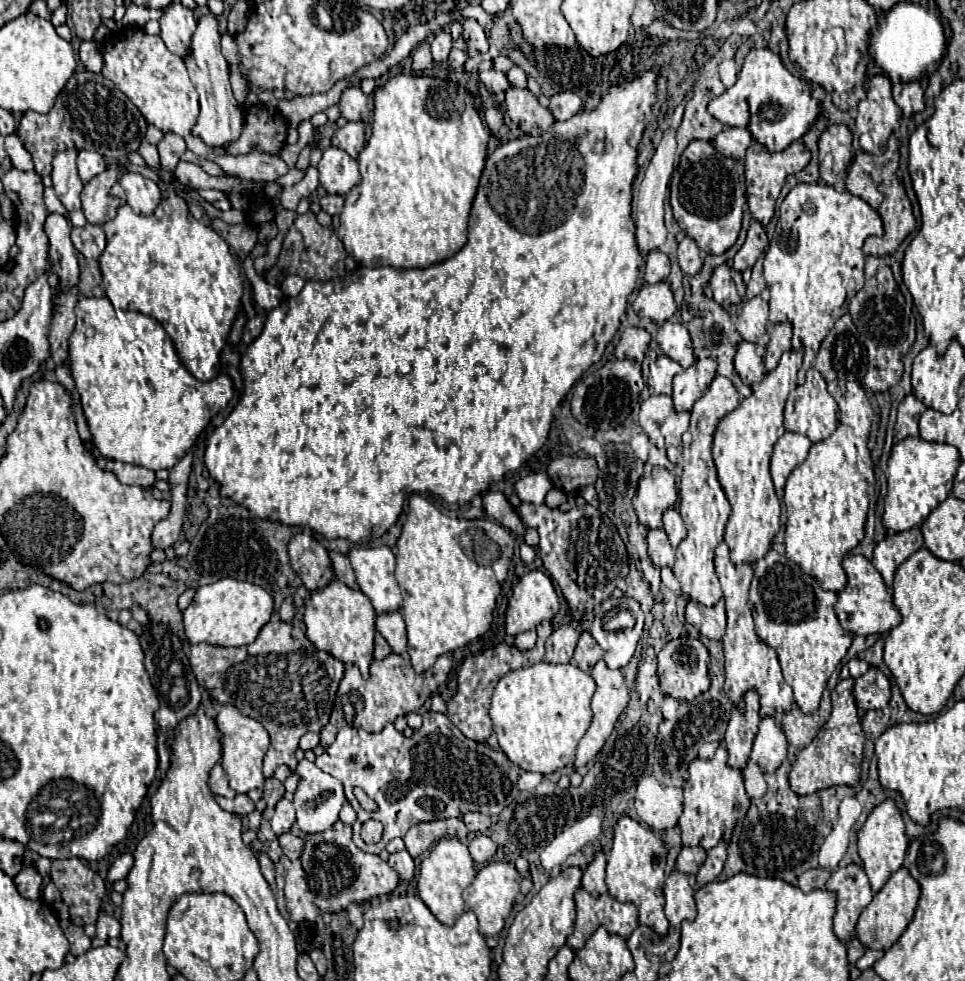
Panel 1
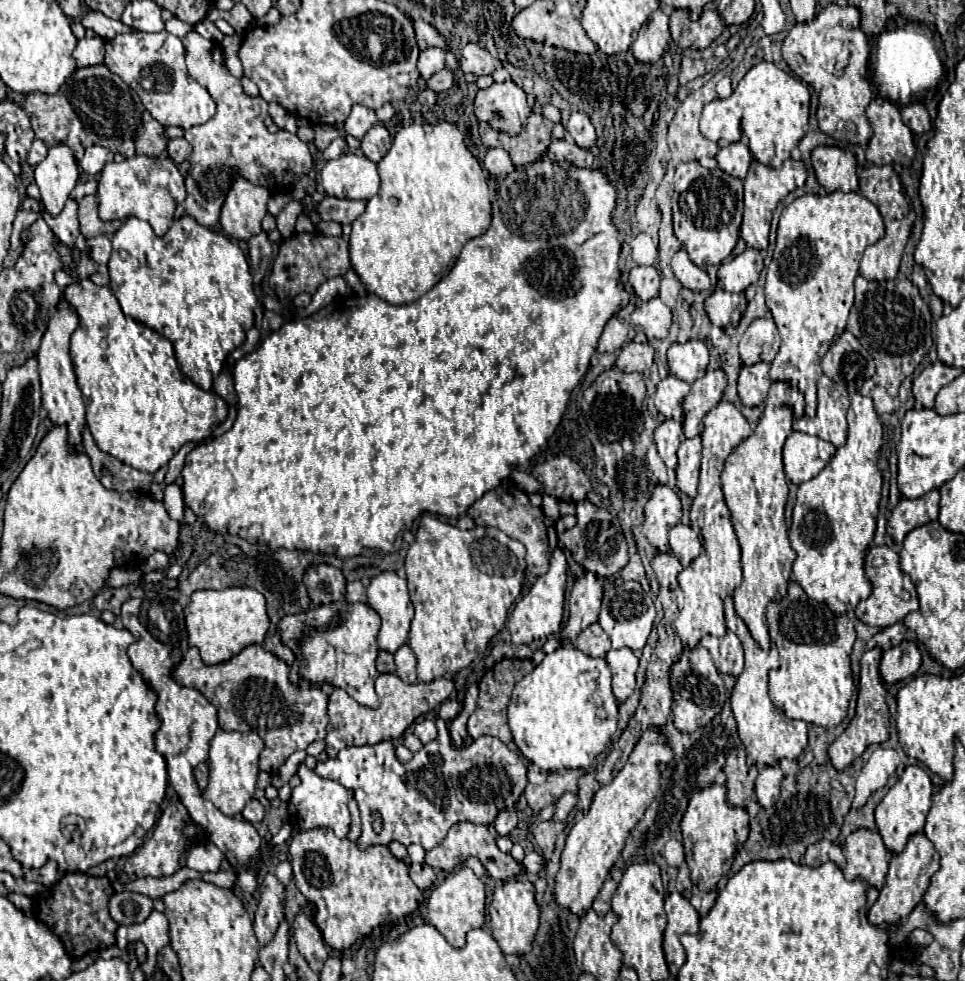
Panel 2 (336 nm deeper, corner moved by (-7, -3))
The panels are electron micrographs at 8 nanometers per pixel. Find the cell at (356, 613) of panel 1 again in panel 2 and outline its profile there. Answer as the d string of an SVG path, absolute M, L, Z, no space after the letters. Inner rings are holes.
M330 603L296 615L284 615L278 623L280 641L292 649L300 661L300 677L312 685L332 683L344 689L364 707L378 707L380 699L374 691L376 671L376 635L380 631L378 613L364 603Z

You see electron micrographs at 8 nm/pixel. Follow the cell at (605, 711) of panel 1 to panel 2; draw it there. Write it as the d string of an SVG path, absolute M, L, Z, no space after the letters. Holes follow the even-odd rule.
M622 647L622 649L610 649L606 661L612 669L612 689L616 699L618 701L628 699L636 687L634 675L638 669L638 657L634 655L632 649Z

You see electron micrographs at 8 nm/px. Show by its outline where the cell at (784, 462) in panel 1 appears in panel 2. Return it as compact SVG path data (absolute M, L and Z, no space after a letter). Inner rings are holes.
M794 431L784 445L784 471L786 477L800 485L816 477L832 459L836 447L820 437Z

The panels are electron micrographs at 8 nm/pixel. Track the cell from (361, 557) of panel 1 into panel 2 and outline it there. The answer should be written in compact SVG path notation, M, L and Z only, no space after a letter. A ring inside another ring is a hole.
M380 573L374 577L368 585L368 605L382 619L378 647L396 653L404 643L408 643L408 631L414 617L406 579L396 573Z

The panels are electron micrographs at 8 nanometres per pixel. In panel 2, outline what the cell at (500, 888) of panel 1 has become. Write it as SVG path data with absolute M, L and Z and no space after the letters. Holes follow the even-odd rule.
M508 879L504 885L496 887L494 897L490 901L488 907L488 915L490 915L490 927L492 927L492 937L498 941L500 949L508 955L508 953L516 953L516 955L524 955L532 949L536 931L538 931L538 917L540 917L540 909L534 901L534 885L530 881L524 879Z

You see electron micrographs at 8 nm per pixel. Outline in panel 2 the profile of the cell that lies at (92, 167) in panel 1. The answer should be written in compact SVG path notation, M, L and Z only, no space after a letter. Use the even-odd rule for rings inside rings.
M92 145L92 147L86 149L86 153L84 153L82 161L80 161L80 167L82 167L82 171L88 173L88 175L98 175L98 173L102 171L104 163L112 161L112 157L114 157L114 155L112 155L108 149L98 147L98 145Z

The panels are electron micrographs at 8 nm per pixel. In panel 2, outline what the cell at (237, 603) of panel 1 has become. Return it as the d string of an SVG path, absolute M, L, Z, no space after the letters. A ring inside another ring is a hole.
M228 587L222 591L194 591L190 603L184 609L188 643L198 647L206 665L218 665L238 655L248 645L260 645L268 631L266 599L250 587Z

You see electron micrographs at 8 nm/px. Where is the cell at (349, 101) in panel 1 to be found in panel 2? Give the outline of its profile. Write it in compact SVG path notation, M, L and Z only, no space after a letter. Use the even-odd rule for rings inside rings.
M354 105L352 113L348 115L348 119L344 123L344 131L356 139L362 139L368 133L368 129L376 123L378 123L378 119L372 109L368 109L364 105Z

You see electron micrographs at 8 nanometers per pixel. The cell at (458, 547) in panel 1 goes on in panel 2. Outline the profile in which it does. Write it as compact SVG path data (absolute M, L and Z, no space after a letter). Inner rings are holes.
M424 515L416 541L405 559L408 590L416 615L410 629L410 647L418 661L418 679L428 683L446 673L468 667L482 655L490 639L504 627L510 605L520 595L524 569L524 545L496 527L462 531L454 525Z

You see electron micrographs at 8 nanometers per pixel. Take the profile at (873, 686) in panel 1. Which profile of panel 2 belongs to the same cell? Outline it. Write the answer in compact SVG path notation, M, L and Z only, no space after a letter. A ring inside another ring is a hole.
M902 641L900 645L884 651L880 661L880 675L884 683L896 683L912 677L922 663L920 649L914 641Z

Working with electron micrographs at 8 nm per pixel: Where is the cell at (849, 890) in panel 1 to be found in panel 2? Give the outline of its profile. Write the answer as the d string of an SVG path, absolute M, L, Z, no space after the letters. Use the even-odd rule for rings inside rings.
M858 829L846 837L844 849L846 849L846 867L842 869L844 877L848 881L862 877L876 889L882 889L890 861L890 851L886 851L882 835L878 831Z

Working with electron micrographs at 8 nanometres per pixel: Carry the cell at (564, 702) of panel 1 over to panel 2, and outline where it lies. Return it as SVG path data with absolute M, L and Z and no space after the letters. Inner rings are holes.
M572 643L546 655L512 693L508 725L522 755L542 771L588 769L606 749L618 727L618 701L612 693L606 659L588 657Z

